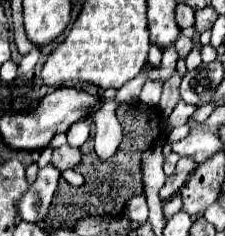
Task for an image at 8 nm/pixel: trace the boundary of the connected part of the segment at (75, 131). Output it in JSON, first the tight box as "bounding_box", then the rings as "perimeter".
{"bounding_box":[68,120,90,148],"perimeter":[[[80,120],[68,130],[68,144],[74,148],[80,148],[88,140],[88,134],[90,134],[90,124],[86,120]]]}

